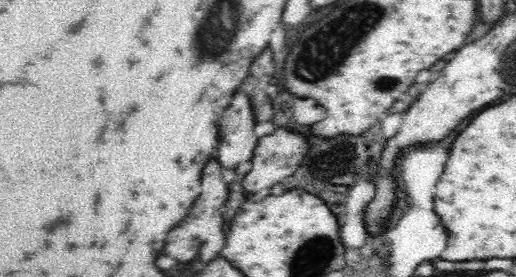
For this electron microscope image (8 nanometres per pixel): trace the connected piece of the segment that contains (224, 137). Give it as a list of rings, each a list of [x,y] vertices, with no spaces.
[[[236,90],[232,100],[230,100],[230,104],[228,104],[228,108],[221,110],[220,116],[218,116],[213,154],[220,169],[234,169],[237,168],[240,162],[249,160],[253,144],[255,143],[255,135],[252,131],[254,128],[254,118],[249,96]]]

